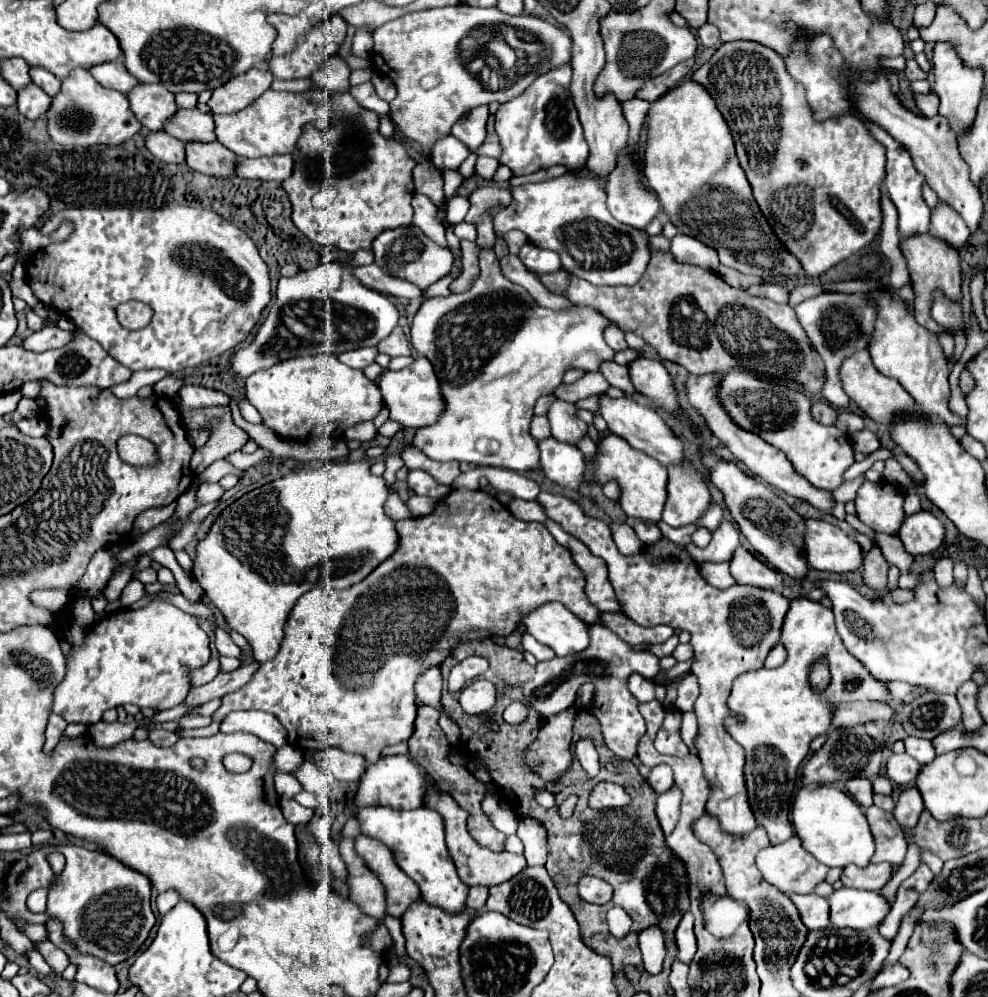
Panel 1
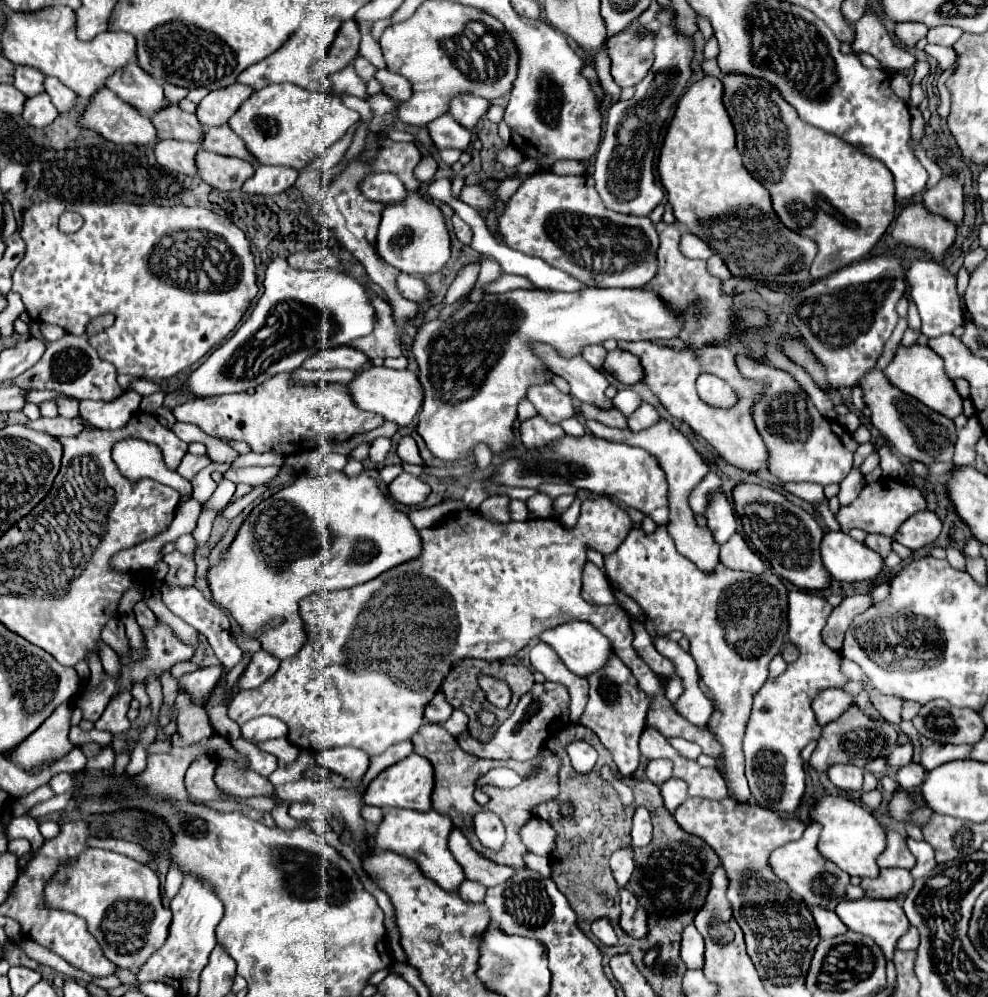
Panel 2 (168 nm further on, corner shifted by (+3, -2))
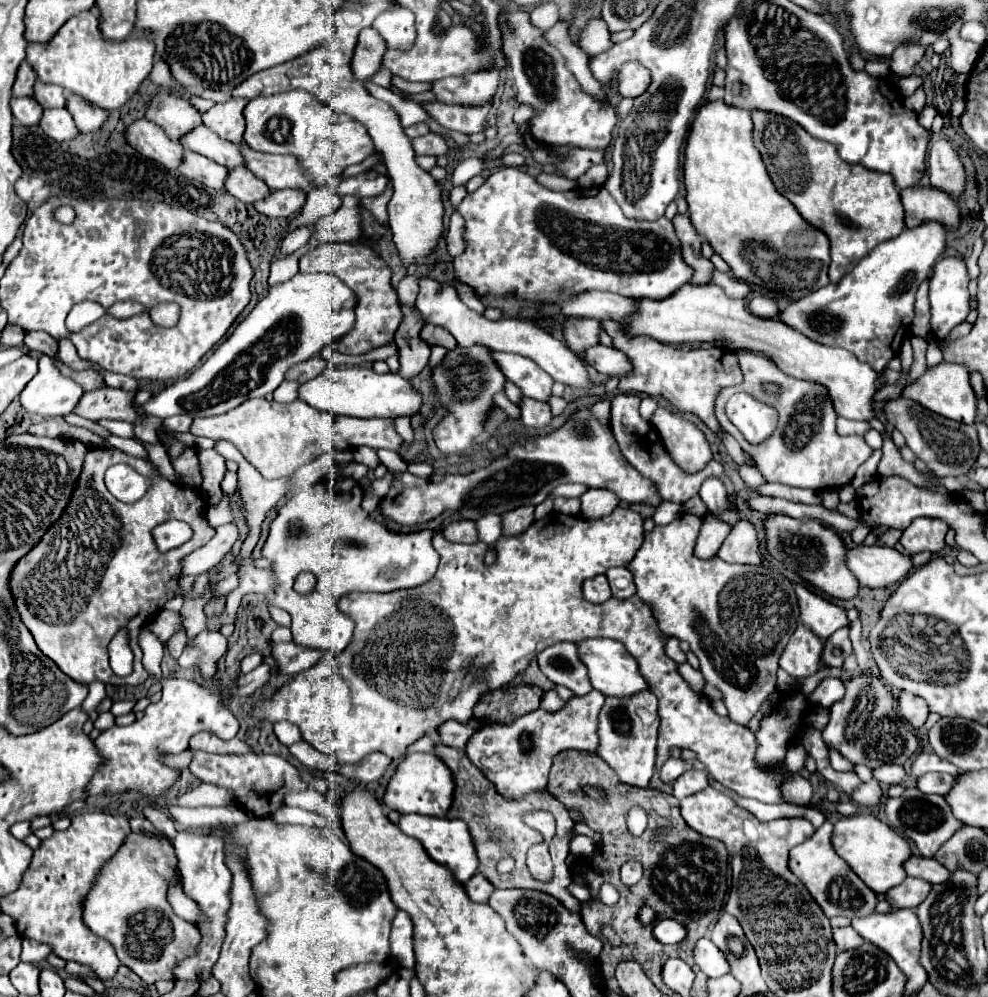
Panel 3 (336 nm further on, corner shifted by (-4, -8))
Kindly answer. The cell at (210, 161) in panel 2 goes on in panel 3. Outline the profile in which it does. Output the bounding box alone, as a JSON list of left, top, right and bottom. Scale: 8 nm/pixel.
[224,166,270,204]

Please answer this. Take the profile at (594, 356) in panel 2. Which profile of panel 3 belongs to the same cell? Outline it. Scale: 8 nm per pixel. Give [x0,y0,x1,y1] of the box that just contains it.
[564,318,600,360]

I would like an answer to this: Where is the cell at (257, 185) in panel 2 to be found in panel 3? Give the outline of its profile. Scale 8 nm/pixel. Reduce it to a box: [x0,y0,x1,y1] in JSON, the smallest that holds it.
[254,190,306,218]

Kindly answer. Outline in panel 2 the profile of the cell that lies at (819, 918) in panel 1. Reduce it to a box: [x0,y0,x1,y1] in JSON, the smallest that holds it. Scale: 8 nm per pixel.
[811,908,847,938]

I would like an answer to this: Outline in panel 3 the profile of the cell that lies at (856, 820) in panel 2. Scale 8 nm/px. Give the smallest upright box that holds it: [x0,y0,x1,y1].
[832,814,910,894]

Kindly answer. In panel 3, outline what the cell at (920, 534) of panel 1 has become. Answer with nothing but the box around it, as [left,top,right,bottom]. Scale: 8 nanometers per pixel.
[900,518,948,554]

